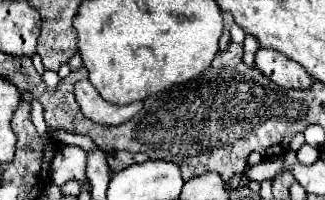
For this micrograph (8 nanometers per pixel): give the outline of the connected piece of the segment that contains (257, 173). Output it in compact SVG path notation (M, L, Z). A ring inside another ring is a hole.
M267 158L267 162L265 162L265 164L257 164L257 166L249 168L249 170L245 170L245 172L247 172L247 176L249 176L249 178L253 178L253 180L261 182L263 178L271 178L271 174L275 174L277 170L283 170L281 158ZM273 164L275 164L275 168L273 168Z

